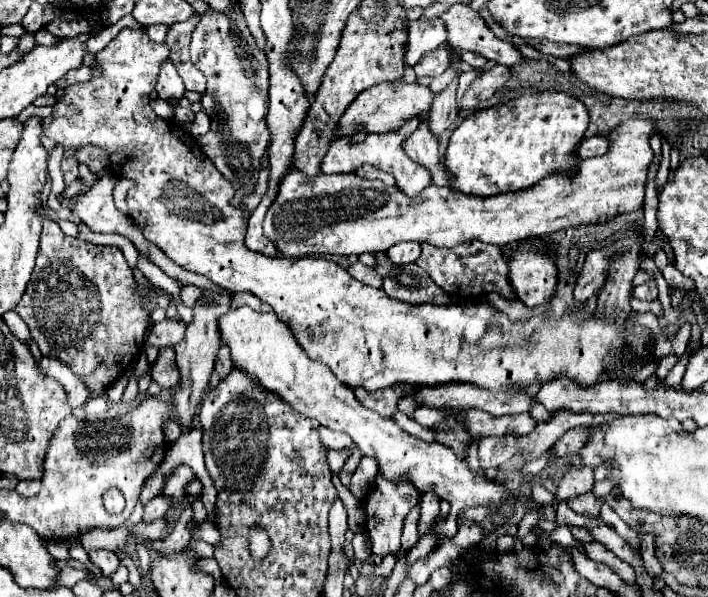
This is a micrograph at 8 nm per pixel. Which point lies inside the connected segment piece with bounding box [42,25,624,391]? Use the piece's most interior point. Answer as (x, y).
(180, 201)

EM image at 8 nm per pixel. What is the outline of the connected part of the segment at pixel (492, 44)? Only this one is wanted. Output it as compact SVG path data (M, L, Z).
M456 3L446 13L442 13L440 19L446 25L446 31L448 31L446 43L452 49L480 53L482 57L492 59L506 67L522 63L520 51L512 47L512 43L496 37L488 29L486 21L470 5Z

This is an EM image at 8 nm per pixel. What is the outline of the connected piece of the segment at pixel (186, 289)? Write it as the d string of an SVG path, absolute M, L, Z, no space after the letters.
M192 284L184 285L181 289L181 299L184 305L192 307L199 296L202 294L202 289Z

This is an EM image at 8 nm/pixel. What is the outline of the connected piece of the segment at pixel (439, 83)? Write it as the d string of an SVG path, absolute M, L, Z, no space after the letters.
M448 67L448 69L446 69L442 75L434 77L434 79L432 79L432 83L430 83L428 87L432 87L432 91L434 91L434 93L440 93L440 91L442 91L442 89L444 89L444 87L446 87L450 81L452 81L452 77L454 77L452 67Z

